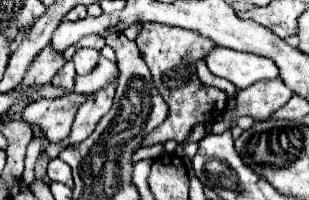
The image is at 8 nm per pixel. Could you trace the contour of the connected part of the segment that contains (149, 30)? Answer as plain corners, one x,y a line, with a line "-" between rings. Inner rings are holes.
143,23
135,42
149,71
153,71
157,91
165,97
165,103
169,105
169,115
165,123
155,131
151,131
151,135
145,137
141,147
163,143
169,139
183,143
195,123
207,123
211,119
215,121
225,111
227,95
217,87
203,85
195,73
195,63
203,61
205,55
209,55
209,51
213,51
213,47
219,45
215,45
211,39
205,39
203,35
197,35
197,31
161,23
-
191,57
193,57
193,71
191,71

